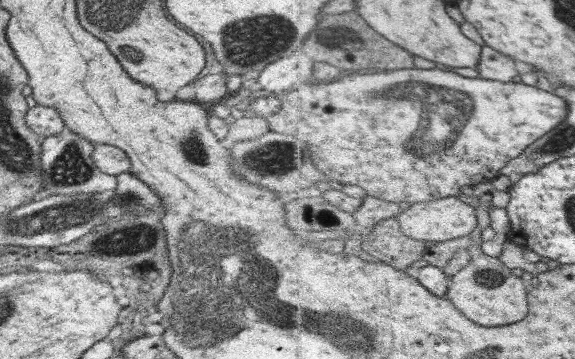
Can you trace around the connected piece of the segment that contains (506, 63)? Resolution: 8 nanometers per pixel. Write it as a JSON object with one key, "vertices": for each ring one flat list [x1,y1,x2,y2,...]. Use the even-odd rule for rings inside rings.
{"vertices":[[486,46,482,51,476,70,482,75,482,78,502,82,512,82,519,75,516,59,500,54,498,50,490,46]]}

